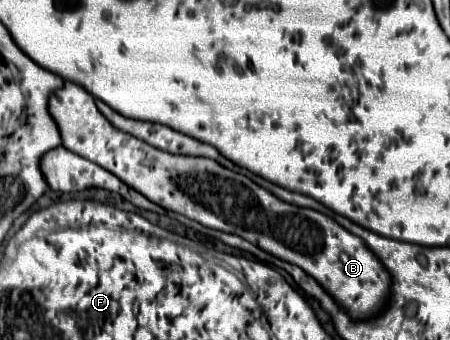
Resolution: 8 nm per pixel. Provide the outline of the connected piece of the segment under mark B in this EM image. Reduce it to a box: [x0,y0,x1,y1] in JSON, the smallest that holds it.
[50,82,392,320]

